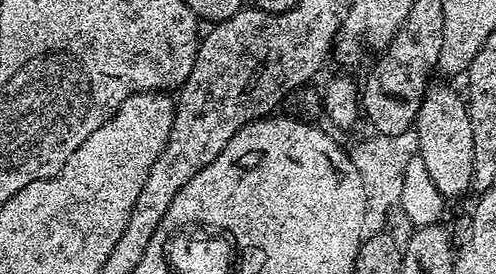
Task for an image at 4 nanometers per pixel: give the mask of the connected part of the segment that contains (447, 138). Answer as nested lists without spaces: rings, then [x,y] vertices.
[[[429,85],[422,100],[422,108],[418,108],[414,142],[426,163],[431,180],[446,200],[460,198],[468,189],[473,189],[476,177],[474,128],[468,115],[465,95],[461,91],[459,94],[448,86]]]

